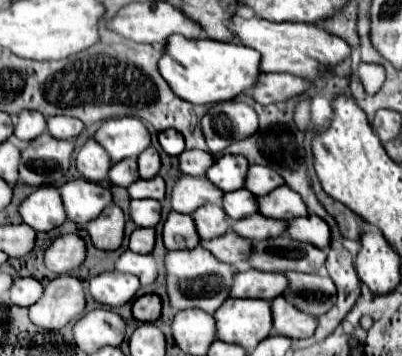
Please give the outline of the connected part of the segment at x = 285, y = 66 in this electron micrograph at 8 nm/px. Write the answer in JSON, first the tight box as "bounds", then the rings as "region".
{"bounds":[230,16,384,94],"region":[[[232,16],[230,20],[230,32],[234,34],[236,42],[254,48],[262,54],[260,60],[260,72],[288,72],[300,78],[314,78],[320,70],[332,70],[336,74],[352,76],[356,74],[360,82],[364,84],[366,92],[374,94],[384,82],[384,68],[380,64],[358,64],[352,70],[350,60],[350,46],[340,40],[338,36],[328,34],[326,30],[314,26],[314,24],[292,24],[292,22],[268,22],[262,18],[250,18],[244,20],[240,16]]]}

